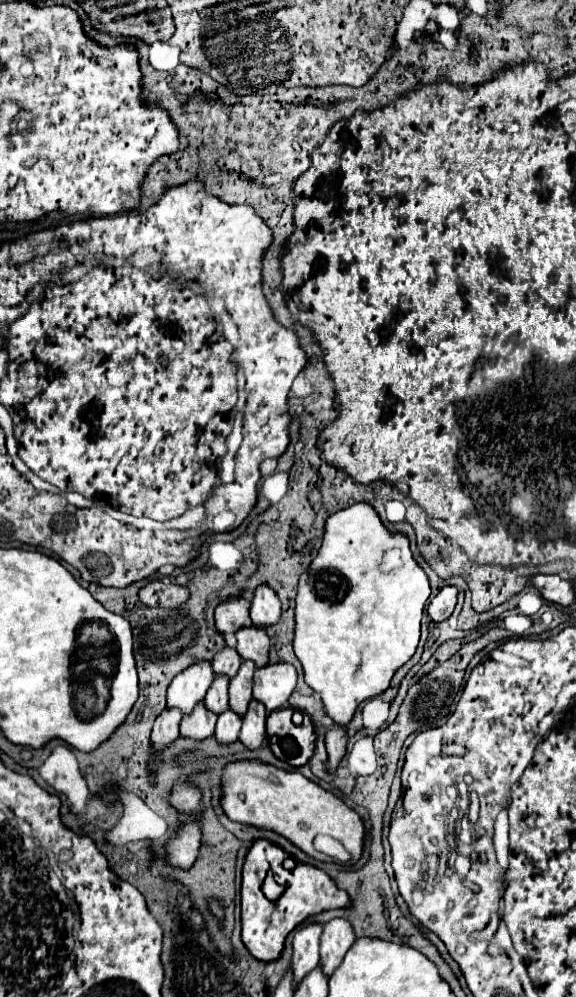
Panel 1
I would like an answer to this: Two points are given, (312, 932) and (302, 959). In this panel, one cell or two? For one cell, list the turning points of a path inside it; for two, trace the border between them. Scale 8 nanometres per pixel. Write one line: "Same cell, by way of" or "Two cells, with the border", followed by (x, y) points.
Same cell, by way of (310, 955)

